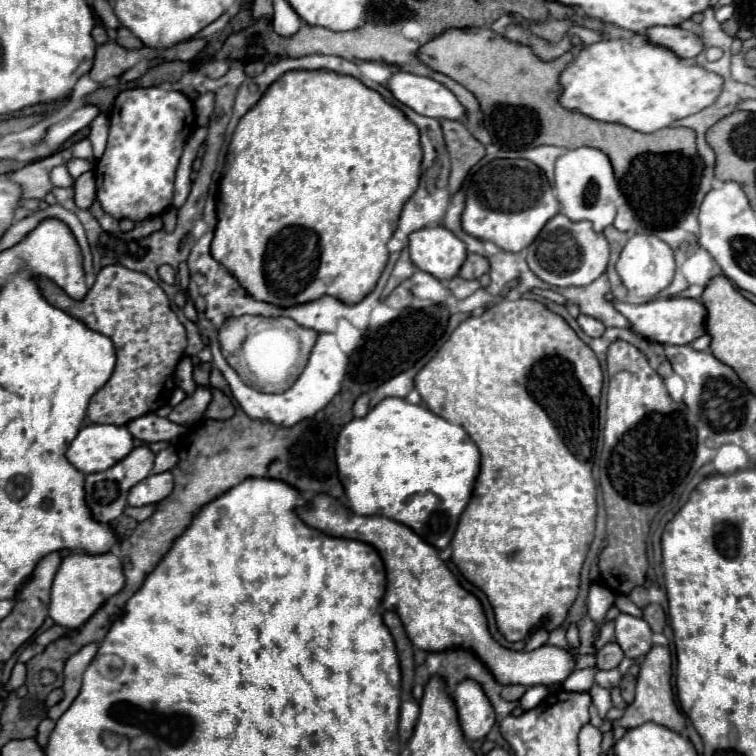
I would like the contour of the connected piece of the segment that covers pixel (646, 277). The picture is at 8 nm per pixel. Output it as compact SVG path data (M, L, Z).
M634 235L624 245L624 249L618 257L618 263L616 263L616 271L618 271L624 287L632 295L638 293L638 297L650 299L650 297L656 297L662 289L666 289L670 285L670 281L674 277L674 255L672 255L672 249L656 235Z

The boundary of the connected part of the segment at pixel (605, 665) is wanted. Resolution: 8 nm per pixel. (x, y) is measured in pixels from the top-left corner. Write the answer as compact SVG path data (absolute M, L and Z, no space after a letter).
M606 643L596 653L596 669L614 669L624 659L624 651L618 643Z

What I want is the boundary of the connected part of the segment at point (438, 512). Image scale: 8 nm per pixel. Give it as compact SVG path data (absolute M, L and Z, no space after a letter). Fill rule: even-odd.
M388 397L366 417L356 417L342 427L334 455L352 513L388 517L410 527L436 549L448 547L480 465L478 447L460 425L438 417L424 405Z

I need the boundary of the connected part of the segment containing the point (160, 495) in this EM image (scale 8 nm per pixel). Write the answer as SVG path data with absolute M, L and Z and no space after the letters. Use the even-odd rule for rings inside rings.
M160 473L160 475L150 475L144 481L140 481L138 485L134 485L134 489L130 489L128 495L128 505L132 507L142 507L142 505L150 505L150 503L160 503L162 499L166 499L172 493L172 473Z

